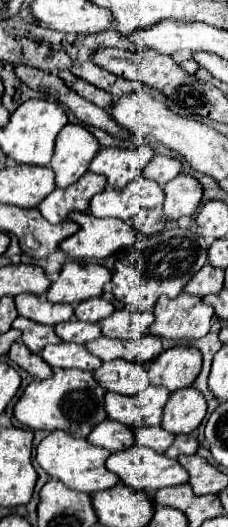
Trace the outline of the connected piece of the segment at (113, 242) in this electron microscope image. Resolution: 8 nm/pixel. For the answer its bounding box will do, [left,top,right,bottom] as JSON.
[59,212,135,258]

